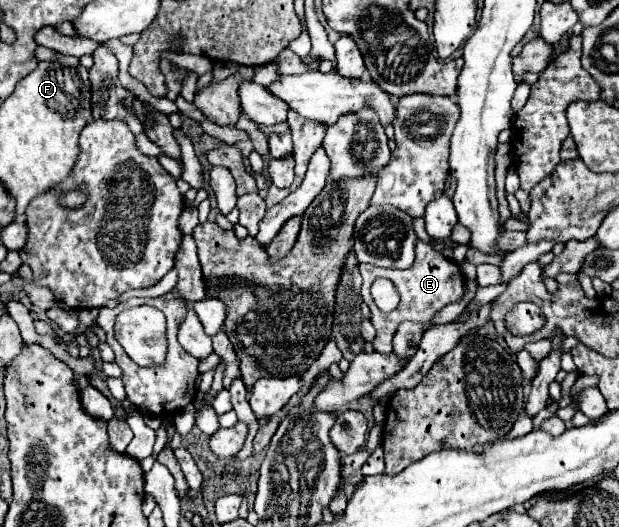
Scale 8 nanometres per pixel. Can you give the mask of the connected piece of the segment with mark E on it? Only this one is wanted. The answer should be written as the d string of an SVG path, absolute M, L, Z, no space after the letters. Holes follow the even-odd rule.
M418 240L418 244L416 244L416 260L408 270L390 270L390 268L378 268L378 266L372 266L372 264L360 264L360 274L364 278L364 282L362 282L362 298L364 298L366 306L370 308L370 312L372 312L370 322L374 324L374 328L378 332L376 340L374 340L374 348L378 352L392 352L392 336L394 336L398 324L402 324L406 320L426 324L426 322L430 322L434 318L434 314L438 310L442 310L444 306L460 300L462 294L464 294L464 276L462 276L458 264L448 260L444 254L436 252L430 244L426 244L422 240ZM376 278L392 280L392 284L396 286L396 290L400 294L398 308L394 308L388 314L380 312L378 306L374 304L372 296L370 296L370 286L372 286L372 282Z

